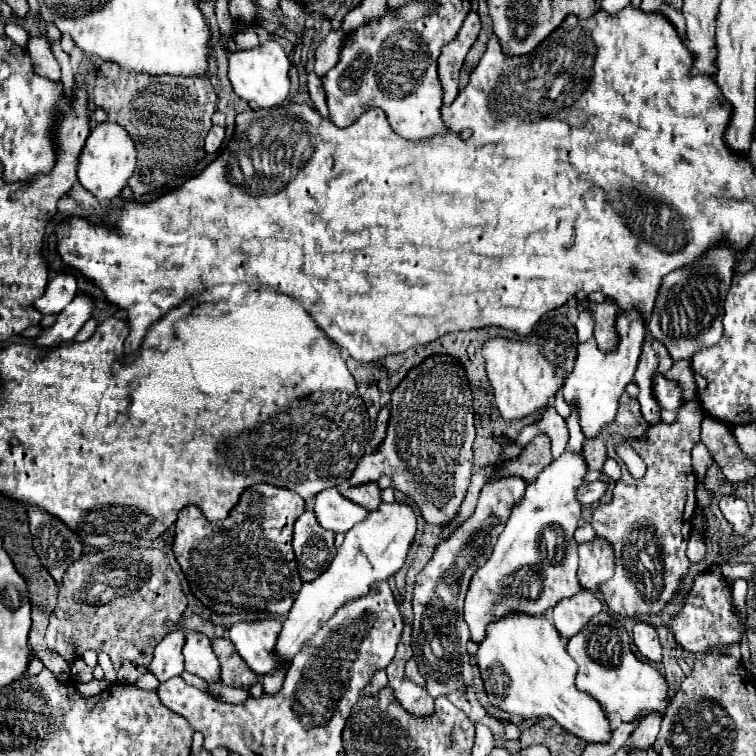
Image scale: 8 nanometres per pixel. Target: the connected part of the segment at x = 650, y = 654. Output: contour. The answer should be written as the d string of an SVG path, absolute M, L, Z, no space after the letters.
M637 623L633 627L633 641L639 649L639 653L651 661L651 663L661 663L661 643L657 637L657 631L649 623Z

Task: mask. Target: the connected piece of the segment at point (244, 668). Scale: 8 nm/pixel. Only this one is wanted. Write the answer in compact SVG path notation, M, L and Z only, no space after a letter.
M211 639L211 645L221 661L221 677L223 677L225 685L249 689L257 681L257 675L251 673L251 667L235 651L235 647L231 645L229 639Z

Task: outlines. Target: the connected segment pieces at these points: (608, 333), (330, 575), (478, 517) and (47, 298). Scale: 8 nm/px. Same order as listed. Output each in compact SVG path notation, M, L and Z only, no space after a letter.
M605 299L603 303L587 303L587 307L595 315L595 341L603 353L613 351L619 343L619 333L617 333L617 315L619 307L615 301Z
M381 503L377 511L369 513L367 521L355 525L345 535L345 541L337 549L337 555L331 561L329 569L317 579L303 583L291 611L283 621L283 629L275 645L275 655L285 661L291 661L301 651L301 647L325 625L325 621L329 621L337 613L339 607L359 597L365 597L371 591L373 583L387 581L391 575L395 575L405 561L415 531L415 513L405 503Z
M515 475L501 477L497 481L487 483L481 491L481 497L473 515L465 523L461 523L445 541L437 545L433 559L417 577L415 597L413 597L413 611L415 611L413 633L423 633L423 645L431 641L427 633L435 633L441 645L455 645L455 641L443 641L443 637L451 637L451 633L455 633L455 625L459 625L459 613L463 613L463 599L465 599L469 581L473 573L487 563L487 557L491 555L491 549L499 537L499 531L507 523L509 507L521 497L525 487L527 487L525 479Z
M57 273L55 277L49 279L49 285L35 301L35 309L39 309L43 315L49 313L61 313L75 297L77 293L77 277L73 273Z

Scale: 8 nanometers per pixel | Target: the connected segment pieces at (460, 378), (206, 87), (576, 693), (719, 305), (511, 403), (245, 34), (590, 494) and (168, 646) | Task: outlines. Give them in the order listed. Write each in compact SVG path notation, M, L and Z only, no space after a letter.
M433 355L427 357L417 367L409 369L405 379L391 393L391 419L387 425L387 435L381 445L359 461L359 469L351 475L351 485L361 485L377 481L379 477L391 477L397 491L411 499L423 519L431 525L451 521L467 493L473 473L473 443L475 443L475 409L473 409L473 391L467 379L463 365L451 355Z
M105 61L97 69L93 101L109 113L111 121L123 125L137 145L137 169L129 181L135 197L149 195L163 187L181 185L199 173L197 167L205 159L205 137L213 127L211 117L217 111L217 93L207 77L177 77L175 83L171 81L171 77L147 77L139 73L127 73L121 71L117 65L109 65Z
M507 613L489 623L475 655L489 703L519 717L553 717L587 743L605 743L611 735L609 719L591 695L575 687L577 665L565 647L567 641L545 615Z
M715 249L715 253L707 253L699 265L679 269L663 279L663 289L659 289L647 325L653 337L667 347L673 361L691 359L701 347L713 347L719 343L719 337L723 335L723 303L731 287L733 265L735 253L731 253L731 249Z
M547 315L543 317L531 331L529 337L523 339L505 339L505 337L491 337L483 345L483 357L487 363L487 377L495 393L495 403L503 419L523 419L533 413L541 413L547 409L551 399L555 399L555 393L563 387L565 377L573 371L577 361L577 331L575 325L567 321L565 315Z
M247 27L245 31L239 31L235 37L231 37L227 45L229 45L229 51L233 53L233 51L241 51L241 49L249 49L249 47L259 45L259 37L251 27Z
M597 481L597 483L587 485L587 499L581 499L581 501L583 501L583 505L585 505L585 503L599 501L599 499L605 495L605 491L607 491L607 489L609 489L609 481Z
M179 625L177 631L171 631L163 641L155 647L153 661L149 665L151 673L159 677L159 681L167 681L175 675L183 673L183 647L185 647L185 625Z

